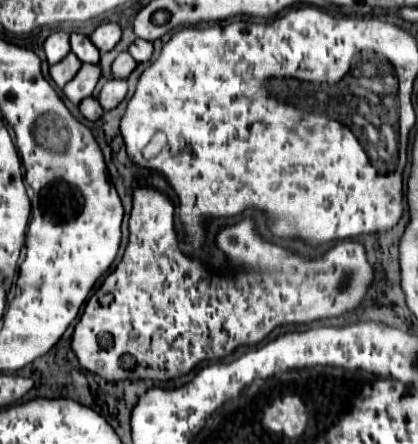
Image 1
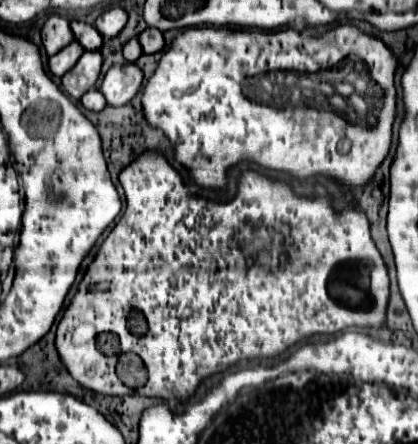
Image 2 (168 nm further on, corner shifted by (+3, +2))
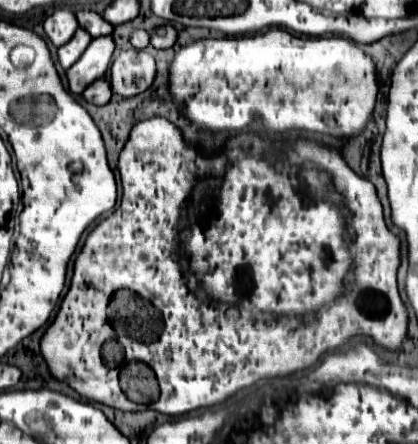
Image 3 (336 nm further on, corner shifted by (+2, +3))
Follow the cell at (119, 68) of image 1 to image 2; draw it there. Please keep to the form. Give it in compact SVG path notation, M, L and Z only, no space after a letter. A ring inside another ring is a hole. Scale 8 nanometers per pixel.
M131 38L131 40L123 46L123 56L125 56L127 62L135 62L141 54L143 54L143 50L141 50L137 38Z

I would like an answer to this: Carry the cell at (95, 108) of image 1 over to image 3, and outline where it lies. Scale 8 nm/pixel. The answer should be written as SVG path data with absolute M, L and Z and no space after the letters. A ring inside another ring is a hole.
M96 79L94 83L90 83L86 87L86 91L82 95L92 105L106 105L112 97L112 91L110 91L110 85L106 79Z

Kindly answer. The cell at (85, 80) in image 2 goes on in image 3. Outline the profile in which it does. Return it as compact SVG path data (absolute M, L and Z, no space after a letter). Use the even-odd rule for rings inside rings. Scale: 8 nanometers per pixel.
M110 35L92 39L92 43L84 51L84 55L66 71L68 85L74 95L80 95L90 83L104 77L104 73L110 65L112 51L114 51L114 41Z

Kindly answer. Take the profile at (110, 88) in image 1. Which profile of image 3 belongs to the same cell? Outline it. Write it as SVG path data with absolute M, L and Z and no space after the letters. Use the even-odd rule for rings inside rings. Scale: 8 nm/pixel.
M122 51L112 67L110 67L110 87L112 93L120 95L120 97L134 97L144 93L156 75L156 65L154 65L154 57L146 51Z

